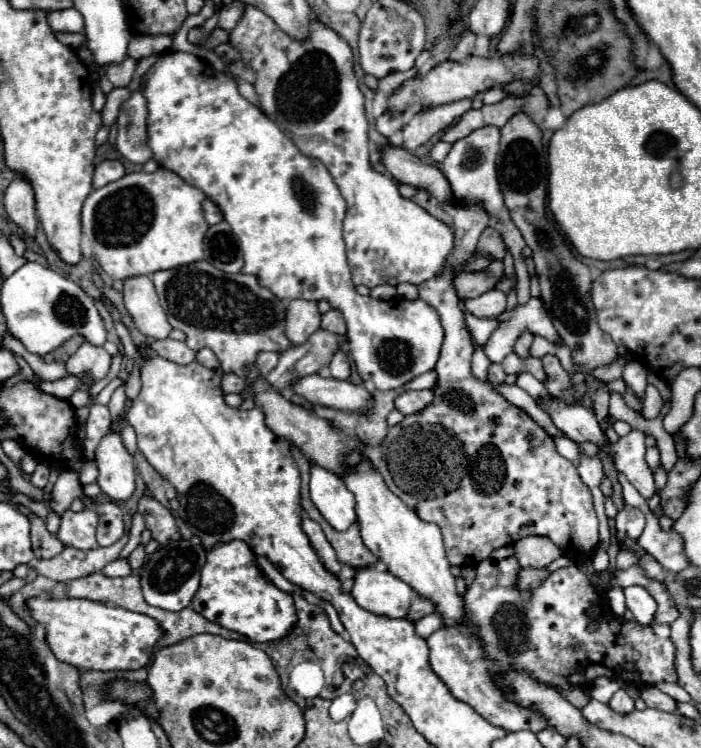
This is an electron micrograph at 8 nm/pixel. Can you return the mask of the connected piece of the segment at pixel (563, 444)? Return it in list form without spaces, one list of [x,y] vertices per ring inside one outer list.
[[[560,436],[560,438],[554,438],[554,442],[556,442],[558,452],[560,452],[564,458],[572,460],[574,464],[578,464],[578,458],[580,458],[580,448],[578,448],[578,444],[576,444],[574,440],[568,440],[566,436]]]

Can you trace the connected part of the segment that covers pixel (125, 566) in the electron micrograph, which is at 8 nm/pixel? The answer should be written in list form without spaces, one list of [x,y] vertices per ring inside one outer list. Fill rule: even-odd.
[[[118,558],[116,562],[110,562],[104,570],[102,570],[102,574],[106,574],[106,576],[110,576],[110,578],[118,578],[118,576],[128,576],[132,572],[132,568],[130,568],[130,564],[128,564],[128,558]]]

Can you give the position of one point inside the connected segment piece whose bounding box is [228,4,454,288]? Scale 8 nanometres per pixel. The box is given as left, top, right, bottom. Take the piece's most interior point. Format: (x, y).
(308, 87)

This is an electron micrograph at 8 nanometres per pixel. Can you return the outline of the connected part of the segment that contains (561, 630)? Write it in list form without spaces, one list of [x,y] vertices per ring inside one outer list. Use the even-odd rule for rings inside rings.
[[[502,546],[502,548],[494,550],[484,562],[478,564],[478,568],[476,568],[476,580],[474,580],[472,586],[468,586],[468,590],[466,590],[466,596],[464,596],[464,620],[458,622],[458,624],[454,624],[454,626],[442,626],[442,628],[436,630],[434,634],[430,634],[430,638],[426,640],[428,646],[430,646],[430,664],[432,664],[432,670],[444,680],[444,684],[452,690],[452,694],[456,694],[456,698],[460,698],[462,702],[468,702],[482,718],[488,718],[488,722],[492,722],[492,724],[496,724],[496,726],[504,726],[508,732],[518,732],[518,730],[540,732],[540,730],[544,730],[544,728],[550,726],[548,718],[546,718],[542,712],[538,712],[538,710],[534,710],[534,708],[524,708],[524,706],[512,702],[512,700],[504,694],[504,690],[498,686],[498,678],[504,676],[504,674],[510,672],[510,670],[514,670],[514,672],[526,672],[526,674],[532,676],[534,680],[538,680],[538,682],[542,682],[542,684],[548,684],[548,686],[552,686],[552,688],[556,688],[556,690],[568,690],[568,688],[572,688],[572,686],[590,686],[590,684],[594,682],[594,678],[598,678],[598,676],[620,678],[624,672],[638,672],[642,684],[646,684],[646,686],[654,686],[654,684],[658,684],[658,682],[676,682],[676,680],[678,680],[676,668],[674,668],[674,658],[676,658],[674,642],[672,642],[670,638],[660,638],[660,636],[656,636],[656,634],[652,632],[652,628],[640,626],[636,620],[628,622],[628,620],[624,620],[622,616],[612,616],[612,614],[608,614],[606,610],[602,610],[602,608],[604,608],[604,602],[600,600],[600,594],[594,590],[590,578],[588,578],[578,566],[568,566],[568,568],[560,568],[560,570],[552,572],[552,574],[544,580],[544,584],[538,586],[536,590],[518,590],[518,586],[516,586],[518,570],[520,570],[520,566],[518,566],[518,560],[516,560],[516,556],[514,556],[514,548],[512,548],[512,546]],[[592,608],[600,608],[600,610],[602,610],[602,614],[598,616],[598,628],[596,628],[594,632],[588,628],[588,624],[594,620],[592,614],[590,614]]]

